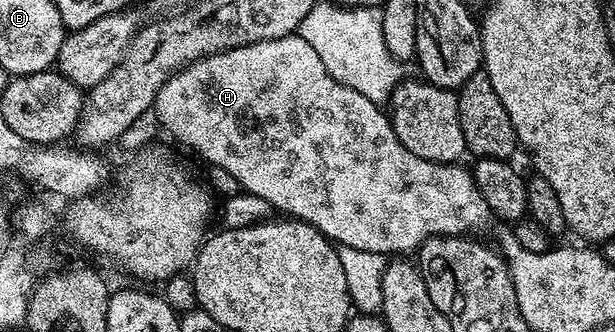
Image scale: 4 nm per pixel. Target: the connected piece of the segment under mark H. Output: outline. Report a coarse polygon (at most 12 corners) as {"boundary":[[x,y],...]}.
{"boundary":[[287,34],[171,74],[154,118],[333,243],[494,222],[471,169]]}

